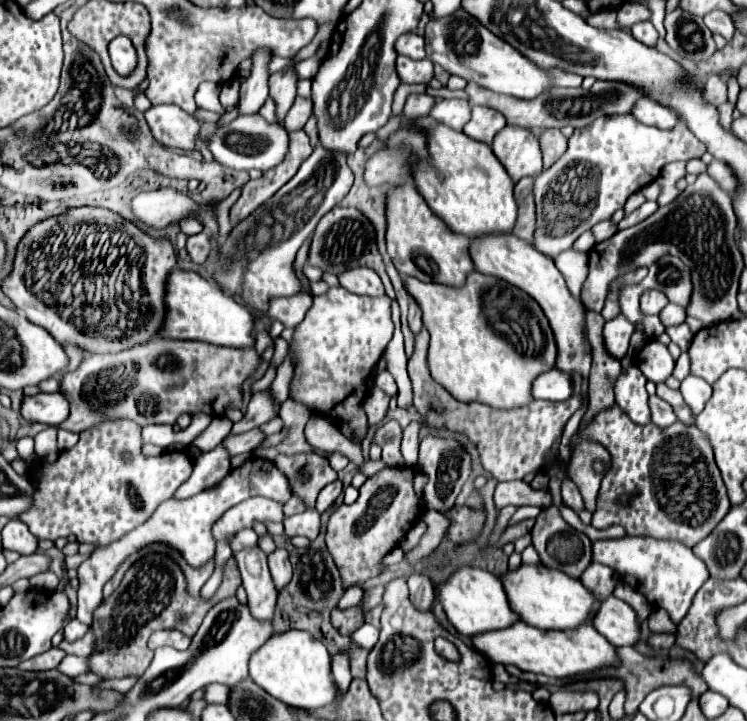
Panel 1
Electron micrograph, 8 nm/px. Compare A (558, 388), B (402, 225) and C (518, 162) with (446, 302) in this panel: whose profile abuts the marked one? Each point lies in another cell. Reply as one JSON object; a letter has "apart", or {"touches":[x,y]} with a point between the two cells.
{"A":{"touches":[535,378]},"B":{"touches":[437,282]},"C":"apart"}

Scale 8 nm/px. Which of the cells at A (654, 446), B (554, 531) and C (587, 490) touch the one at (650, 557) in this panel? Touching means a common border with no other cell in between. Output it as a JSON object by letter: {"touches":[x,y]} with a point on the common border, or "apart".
{"A":{"touches":[660,539]},"B":{"touches":[591,550]},"C":"apart"}

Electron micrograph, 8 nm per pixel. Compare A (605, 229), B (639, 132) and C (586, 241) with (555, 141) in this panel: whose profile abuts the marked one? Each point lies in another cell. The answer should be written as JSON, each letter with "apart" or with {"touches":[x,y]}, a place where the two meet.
{"A":"apart","B":{"touches":[559,156]},"C":"apart"}

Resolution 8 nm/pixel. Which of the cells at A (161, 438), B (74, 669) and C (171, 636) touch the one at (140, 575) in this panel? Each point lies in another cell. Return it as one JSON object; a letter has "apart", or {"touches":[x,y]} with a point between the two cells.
{"A":"apart","B":{"touches":[87,664]},"C":{"touches":[166,628]}}

